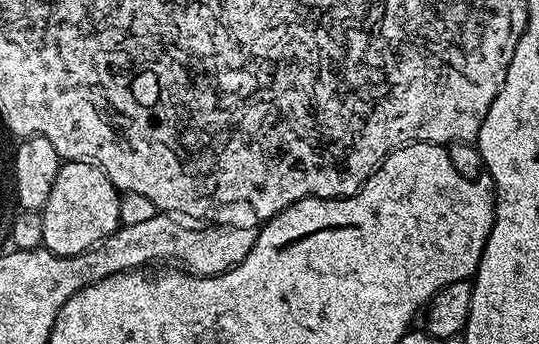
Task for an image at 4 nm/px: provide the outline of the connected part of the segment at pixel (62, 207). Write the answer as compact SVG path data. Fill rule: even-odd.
M62 162L51 193L40 212L43 247L57 255L77 255L89 251L119 227L123 219L121 199L113 183L93 163Z

